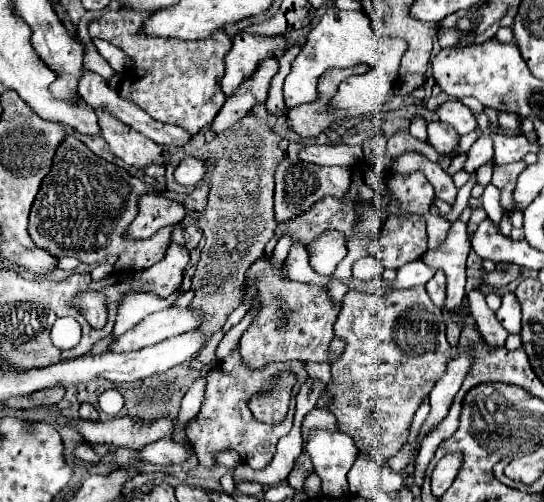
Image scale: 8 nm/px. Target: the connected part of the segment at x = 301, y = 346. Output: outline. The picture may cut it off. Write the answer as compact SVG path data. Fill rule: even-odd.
M259 258L249 274L247 282L255 280L259 286L259 294L253 298L251 304L261 302L261 312L251 322L251 326L243 332L239 350L243 360L251 368L261 368L267 362L273 360L305 360L305 362L327 362L333 364L337 356L329 350L333 336L333 324L339 314L339 308L335 308L327 296L327 288L321 286L309 286L309 284L297 284L285 280L285 270L273 270L269 260Z

